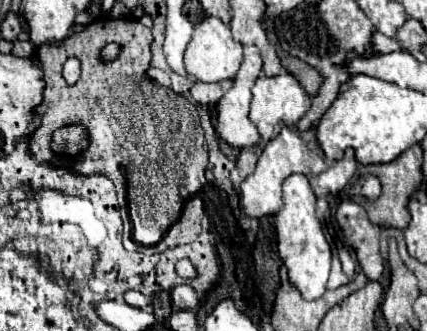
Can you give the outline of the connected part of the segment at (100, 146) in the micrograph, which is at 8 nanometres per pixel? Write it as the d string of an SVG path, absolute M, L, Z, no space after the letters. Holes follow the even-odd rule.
M99 17L85 31L73 33L61 43L39 45L35 59L39 61L45 89L41 105L37 105L33 111L39 117L39 125L29 135L29 155L39 163L43 163L43 159L53 159L53 163L59 165L49 151L51 133L69 123L87 125L91 147L83 161L85 175L101 175L101 171L111 169L111 165L117 165L123 171L127 181L133 239L139 245L131 241L131 223L125 209L125 185L119 185L117 195L125 217L123 243L131 251L143 251L149 255L193 243L199 237L201 219L205 213L203 201L195 193L207 183L207 145L199 123L199 113L189 99L149 79L147 69L151 67L151 43L151 29L137 19ZM109 41L117 41L123 51L115 61L103 63L99 61L99 51ZM69 55L79 57L83 63L83 75L73 87L61 77L61 67Z

